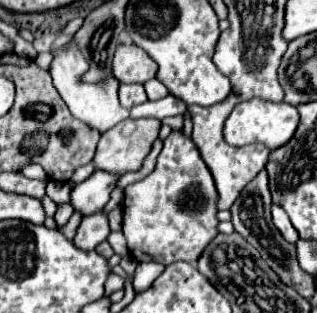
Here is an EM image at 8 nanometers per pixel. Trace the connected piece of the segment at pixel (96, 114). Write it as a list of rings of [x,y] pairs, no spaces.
[[[67,45],[67,49],[63,51],[63,47],[59,47],[53,53],[53,63],[51,63],[51,75],[53,75],[53,85],[59,91],[61,99],[67,103],[69,111],[73,117],[85,121],[89,127],[97,129],[97,131],[107,131],[109,127],[117,125],[117,117],[129,117],[129,111],[123,109],[117,101],[117,81],[113,77],[101,79],[99,83],[83,83],[83,75],[87,73],[87,61],[85,57],[79,53],[77,47]]]

